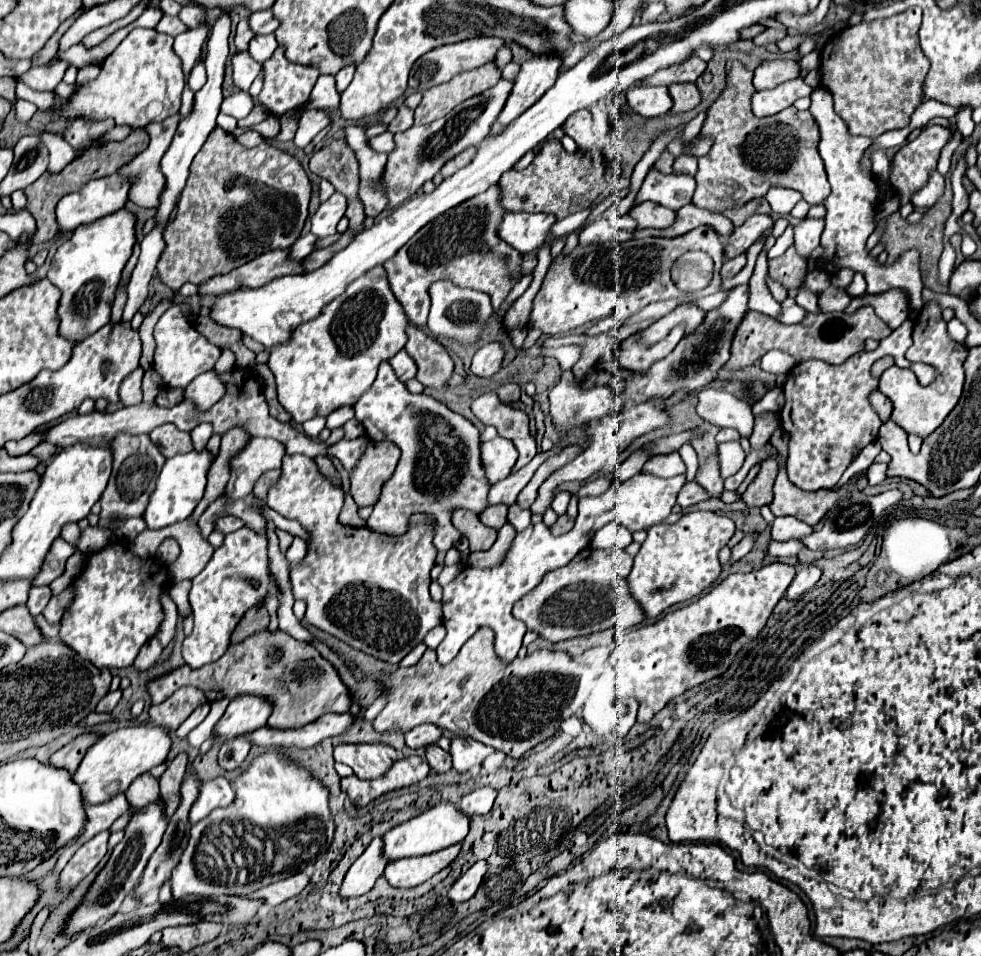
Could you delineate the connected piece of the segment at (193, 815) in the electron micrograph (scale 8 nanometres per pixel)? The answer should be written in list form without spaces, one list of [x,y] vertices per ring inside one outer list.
[[[214,778],[200,788],[200,796],[190,810],[190,822],[204,820],[214,808],[228,806],[234,802],[234,788],[226,778]]]

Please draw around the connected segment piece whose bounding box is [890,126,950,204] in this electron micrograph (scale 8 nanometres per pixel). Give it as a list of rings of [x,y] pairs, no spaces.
[[[928,126],[920,136],[898,150],[892,160],[890,184],[898,188],[902,204],[910,202],[912,192],[922,188],[928,180],[928,174],[936,170],[940,150],[950,140],[950,130],[942,126]]]

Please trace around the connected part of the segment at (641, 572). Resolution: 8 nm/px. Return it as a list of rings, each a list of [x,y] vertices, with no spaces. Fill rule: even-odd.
[[[690,512],[674,524],[656,524],[634,556],[634,568],[628,576],[632,596],[642,604],[646,618],[656,618],[666,608],[698,596],[722,572],[718,552],[734,534],[734,522],[714,512]]]

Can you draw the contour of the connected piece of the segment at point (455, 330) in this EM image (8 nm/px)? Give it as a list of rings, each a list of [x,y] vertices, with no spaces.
[[[450,280],[434,282],[430,286],[430,300],[432,300],[432,306],[430,306],[430,316],[428,316],[428,330],[434,336],[456,338],[462,344],[472,344],[480,336],[480,330],[484,328],[488,318],[494,314],[490,296],[486,296],[484,292],[472,290],[472,288],[456,286]]]

